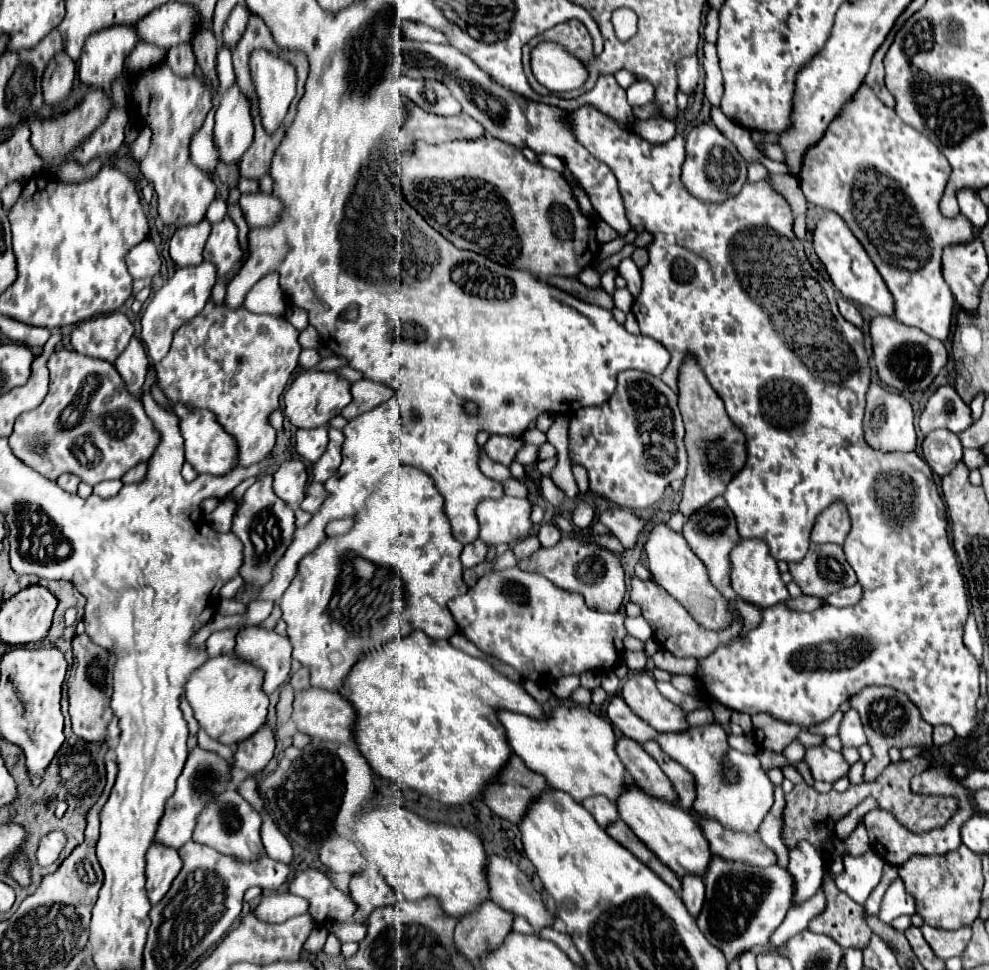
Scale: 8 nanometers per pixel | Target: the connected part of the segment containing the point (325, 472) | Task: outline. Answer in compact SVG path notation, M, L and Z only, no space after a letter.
M329 427L329 445L323 457L313 465L313 479L325 483L331 475L337 473L341 465L341 445L343 445L343 431Z

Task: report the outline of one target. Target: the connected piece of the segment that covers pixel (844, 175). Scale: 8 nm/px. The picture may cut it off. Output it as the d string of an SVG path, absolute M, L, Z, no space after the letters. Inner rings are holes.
M861 89L851 101L851 109L845 109L827 127L827 135L811 149L807 149L803 157L803 169L799 173L799 183L807 201L841 215L853 235L865 247L889 293L893 295L893 317L905 325L919 327L929 337L937 337L939 341L947 339L953 313L953 295L941 275L941 251L951 243L965 243L973 239L973 227L963 215L945 219L939 213L939 199L945 191L949 173L951 167L943 153L925 135L905 125L897 113L885 107L871 89ZM861 95L869 95L867 105L861 105Z

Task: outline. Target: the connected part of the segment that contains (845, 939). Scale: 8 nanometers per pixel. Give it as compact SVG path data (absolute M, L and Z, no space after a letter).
M827 871L823 883L827 909L809 923L809 929L831 937L833 941L837 941L837 945L841 945L843 951L849 947L865 948L872 931L863 919L863 907L857 905L847 893L839 891Z

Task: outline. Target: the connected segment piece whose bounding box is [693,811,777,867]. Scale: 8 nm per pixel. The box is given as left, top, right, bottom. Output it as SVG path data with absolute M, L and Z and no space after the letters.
M693 811L693 815L699 819L705 839L711 845L711 853L715 853L723 859L729 859L729 861L741 861L741 863L757 865L757 867L773 865L777 861L775 853L761 839L727 831L717 821L701 819L695 811Z

